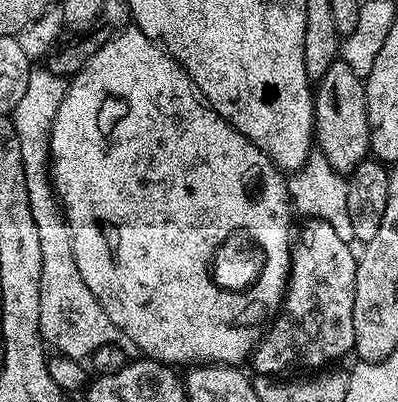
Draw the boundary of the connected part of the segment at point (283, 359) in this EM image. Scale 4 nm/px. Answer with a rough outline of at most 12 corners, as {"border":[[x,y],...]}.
{"border":[[325,221],[293,235],[255,375],[355,350],[356,252]]}

